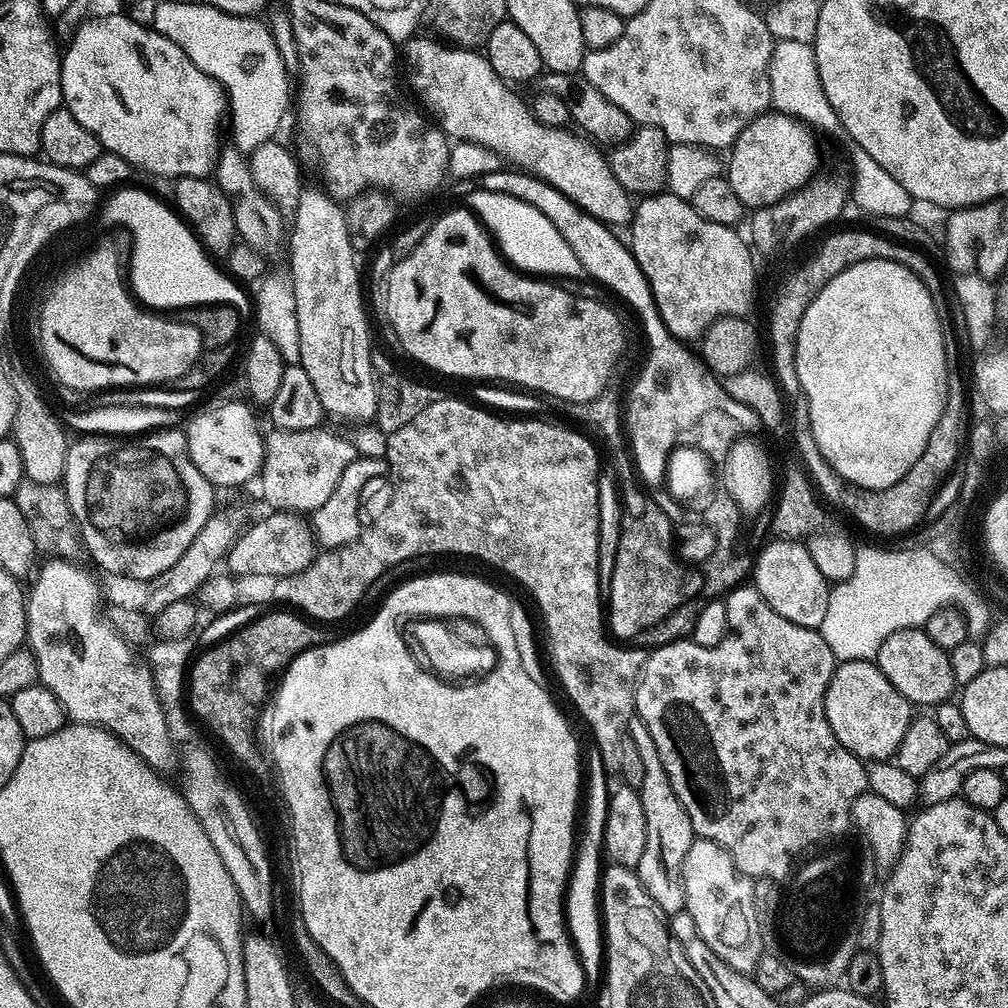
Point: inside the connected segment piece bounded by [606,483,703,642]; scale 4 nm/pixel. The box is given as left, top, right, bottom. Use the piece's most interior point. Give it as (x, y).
(649, 581)

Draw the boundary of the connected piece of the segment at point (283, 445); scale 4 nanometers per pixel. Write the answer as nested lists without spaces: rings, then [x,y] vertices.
[[[321,426],[314,430],[269,431],[264,438],[264,466],[260,469],[258,485],[264,491],[264,500],[272,510],[311,514],[315,508],[322,506],[338,478],[346,471],[346,466],[357,458],[356,445],[351,439],[339,436],[336,432],[327,432]]]

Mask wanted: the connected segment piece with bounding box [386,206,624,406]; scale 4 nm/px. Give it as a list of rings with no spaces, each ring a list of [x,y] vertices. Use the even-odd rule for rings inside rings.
[[[461,206],[445,216],[436,216],[432,221],[429,233],[426,234],[414,250],[404,254],[392,267],[392,271],[386,276],[388,293],[386,294],[386,320],[392,327],[398,343],[404,347],[408,356],[413,356],[420,364],[441,372],[444,376],[469,376],[473,382],[503,382],[508,386],[519,386],[524,390],[531,390],[541,397],[553,396],[556,400],[569,400],[572,404],[583,406],[595,401],[596,395],[608,384],[608,375],[624,348],[624,328],[616,317],[612,308],[607,308],[600,300],[591,300],[588,296],[580,296],[575,300],[564,288],[559,288],[559,283],[549,282],[544,278],[533,278],[523,271],[517,270],[504,259],[499,247],[494,243],[491,235],[486,231],[483,224],[476,219],[475,215],[467,207]]]

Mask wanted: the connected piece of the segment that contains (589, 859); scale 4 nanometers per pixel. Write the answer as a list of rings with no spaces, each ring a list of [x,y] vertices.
[[[593,763],[592,769],[586,772],[586,804],[588,800],[588,825],[583,825],[582,839],[578,844],[578,851],[574,856],[574,863],[570,873],[570,879],[566,889],[566,927],[571,935],[576,955],[580,957],[580,965],[584,967],[584,979],[589,985],[601,983],[602,965],[606,960],[606,940],[602,935],[602,901],[600,894],[600,881],[602,879],[602,845],[604,842],[604,823],[606,822],[606,810],[608,809],[608,797],[610,795],[609,777],[606,775],[603,764]]]

